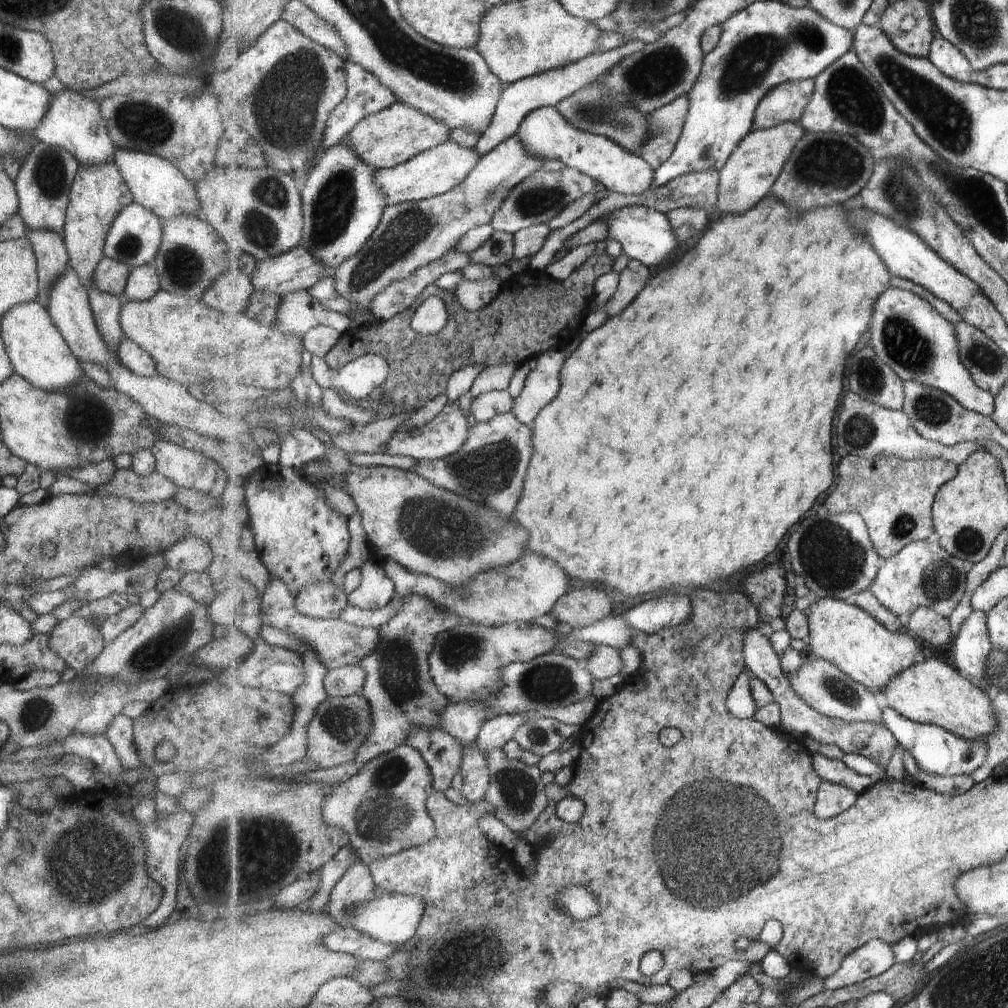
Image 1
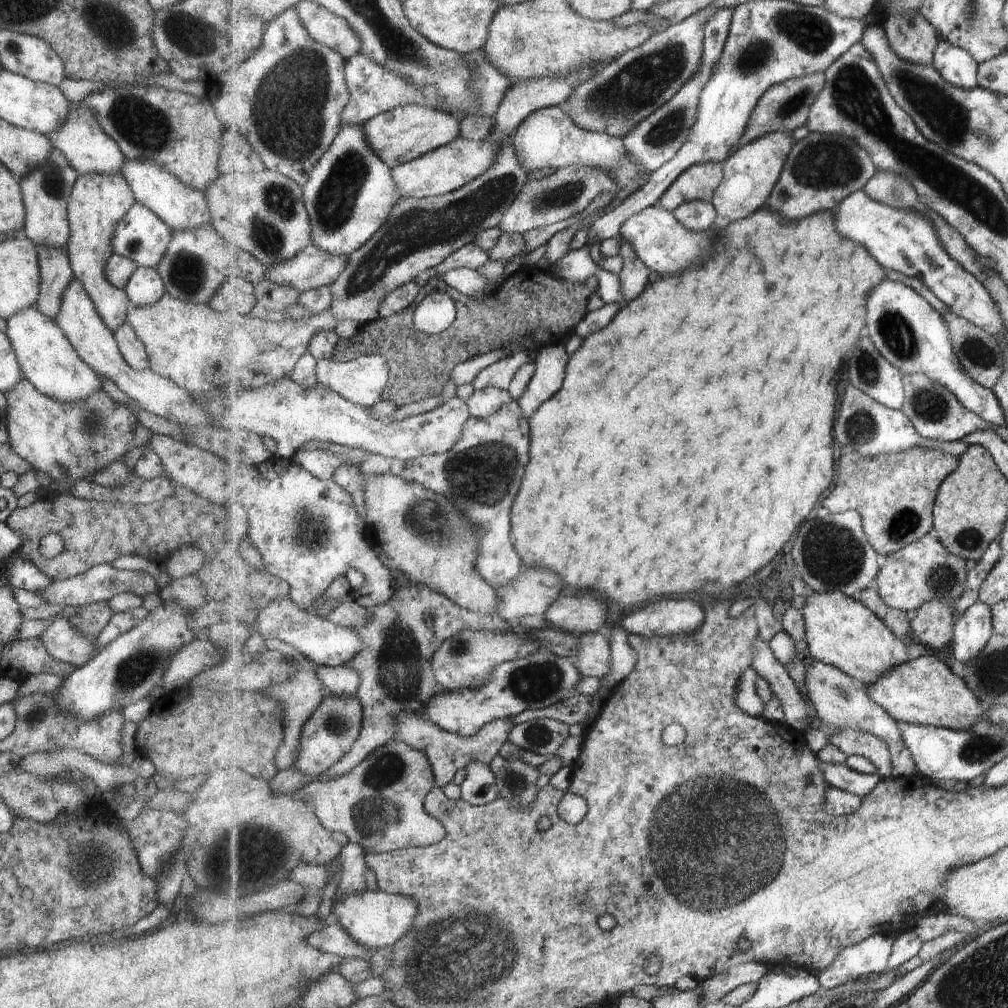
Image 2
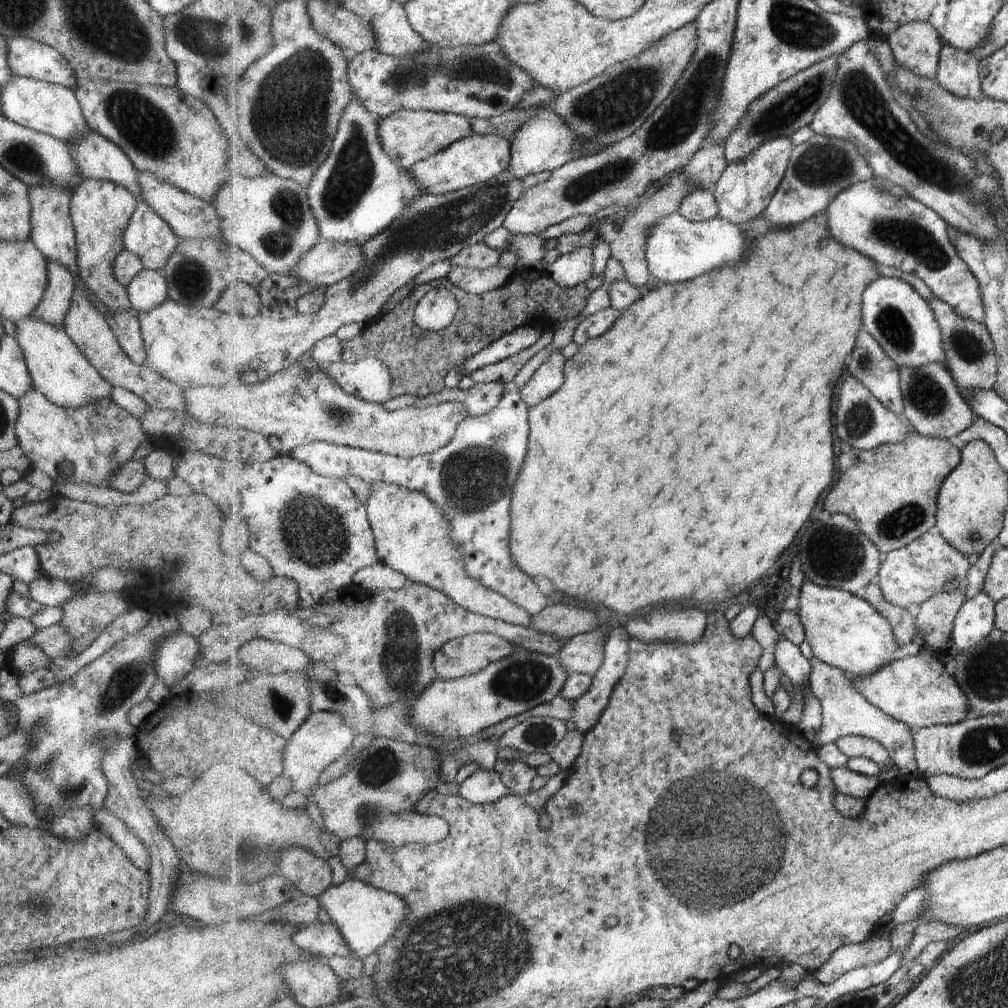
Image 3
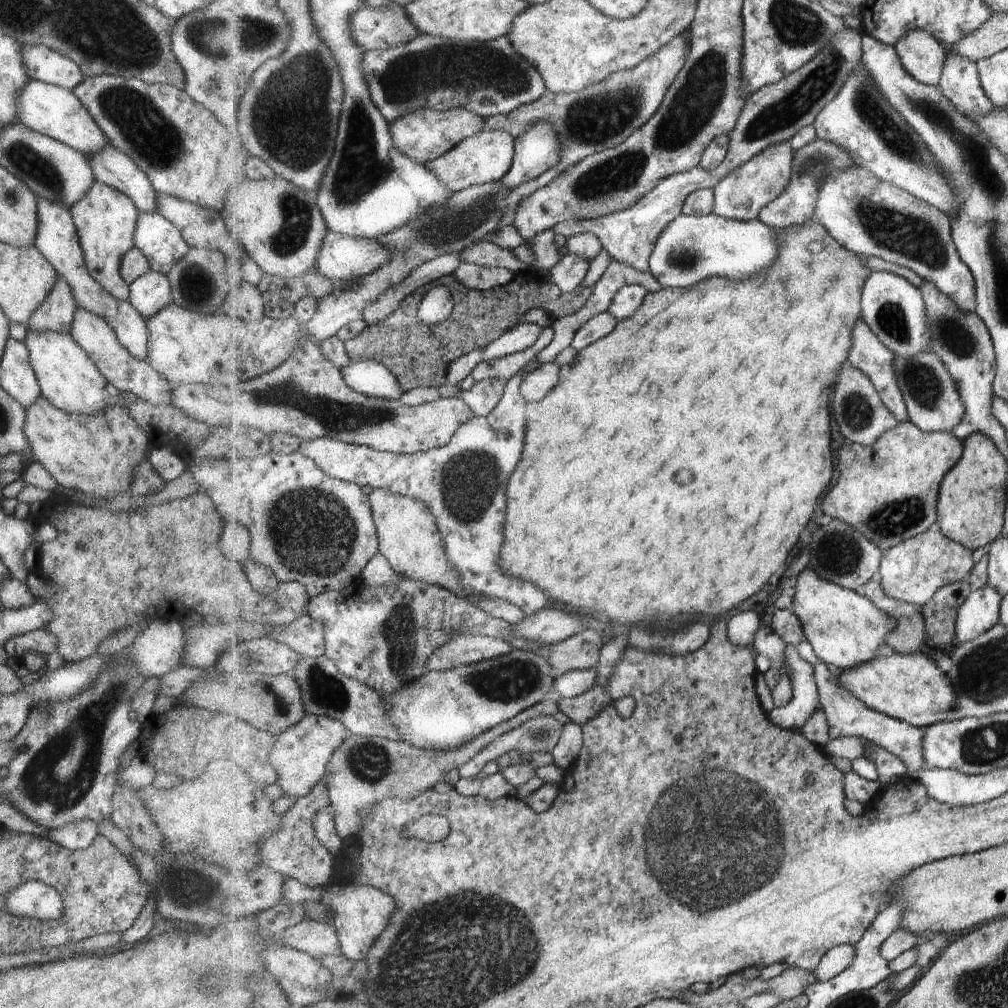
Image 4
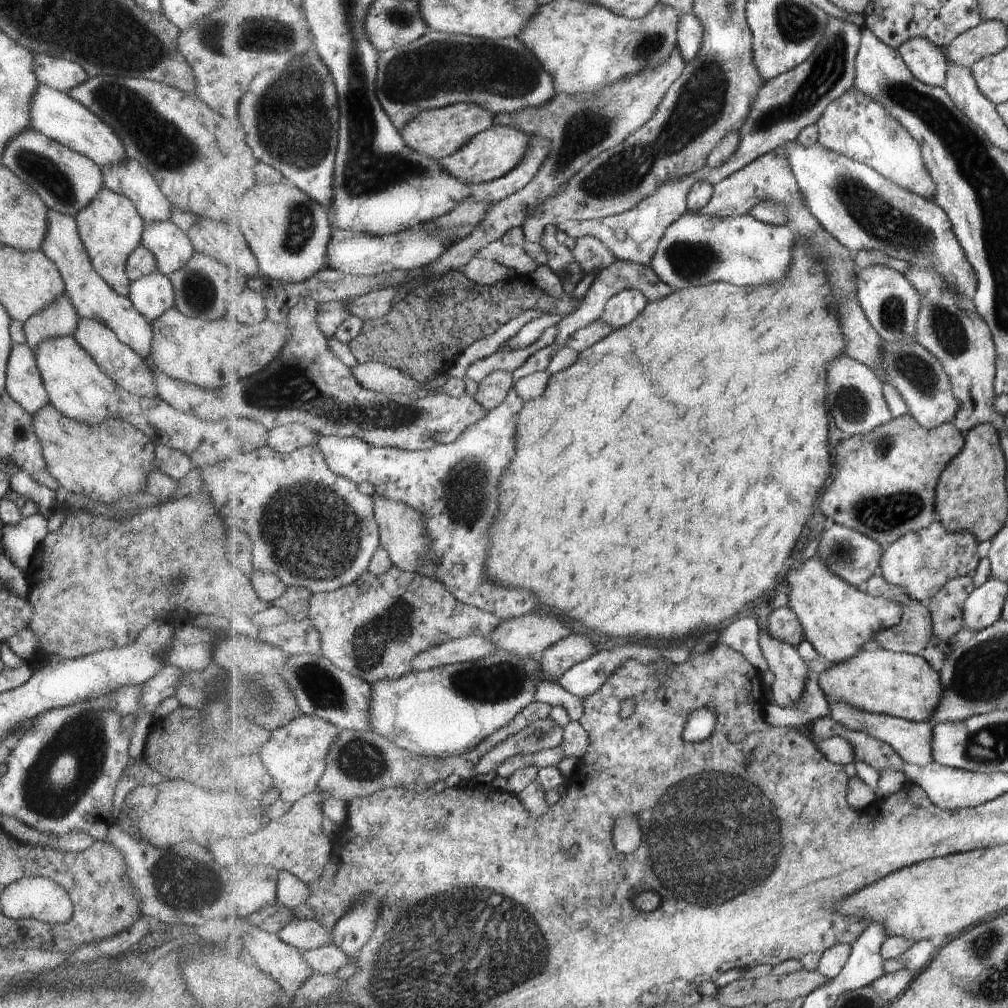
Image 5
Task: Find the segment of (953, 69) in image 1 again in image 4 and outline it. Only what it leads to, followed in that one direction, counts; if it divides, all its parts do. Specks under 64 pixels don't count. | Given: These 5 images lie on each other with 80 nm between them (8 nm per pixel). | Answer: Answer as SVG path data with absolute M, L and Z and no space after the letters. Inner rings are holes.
M951 49L939 87L943 94L968 118L973 118L973 121L985 118L995 110L996 105L983 90L977 63L955 54Z

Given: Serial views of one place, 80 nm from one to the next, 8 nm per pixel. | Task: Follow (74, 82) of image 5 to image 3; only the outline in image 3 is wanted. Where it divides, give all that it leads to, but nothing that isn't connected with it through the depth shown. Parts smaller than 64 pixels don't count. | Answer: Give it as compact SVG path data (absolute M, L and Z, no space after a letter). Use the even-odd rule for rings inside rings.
M6 38L8 45L7 60L13 76L55 83L67 88L77 80L71 65L51 46L27 38Z

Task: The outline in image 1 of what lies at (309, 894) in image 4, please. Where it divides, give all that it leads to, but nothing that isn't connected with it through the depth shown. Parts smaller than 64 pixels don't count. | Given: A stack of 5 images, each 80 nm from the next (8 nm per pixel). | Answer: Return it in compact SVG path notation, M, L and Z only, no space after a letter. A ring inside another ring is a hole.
M389 894L360 908L353 927L361 931L362 935L376 941L395 946L405 945L418 933L425 907L426 902L420 896Z

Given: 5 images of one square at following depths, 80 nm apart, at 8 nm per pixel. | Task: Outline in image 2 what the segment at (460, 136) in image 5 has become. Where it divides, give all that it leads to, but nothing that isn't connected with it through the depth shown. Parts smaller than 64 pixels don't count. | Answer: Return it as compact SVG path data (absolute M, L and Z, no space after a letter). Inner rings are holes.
M405 105L374 116L362 129L369 148L392 169L414 161L460 136L460 120L437 109Z

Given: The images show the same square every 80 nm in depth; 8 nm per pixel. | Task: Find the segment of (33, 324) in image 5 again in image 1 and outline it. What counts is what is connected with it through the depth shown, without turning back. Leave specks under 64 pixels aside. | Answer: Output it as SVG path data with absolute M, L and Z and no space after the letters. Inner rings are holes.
M27 229L24 236L30 242L36 260L36 301L46 308L49 287L68 264L62 235L47 229Z

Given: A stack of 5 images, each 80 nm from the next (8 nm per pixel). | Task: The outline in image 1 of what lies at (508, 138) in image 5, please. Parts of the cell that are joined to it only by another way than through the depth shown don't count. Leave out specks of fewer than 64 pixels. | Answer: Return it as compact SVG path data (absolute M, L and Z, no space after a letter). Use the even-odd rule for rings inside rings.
M447 141L395 168L378 170L374 181L386 199L386 206L392 207L409 201L430 199L453 190L466 180L467 175L470 175L479 161L482 161L482 155L478 153L477 148L471 149L459 143Z

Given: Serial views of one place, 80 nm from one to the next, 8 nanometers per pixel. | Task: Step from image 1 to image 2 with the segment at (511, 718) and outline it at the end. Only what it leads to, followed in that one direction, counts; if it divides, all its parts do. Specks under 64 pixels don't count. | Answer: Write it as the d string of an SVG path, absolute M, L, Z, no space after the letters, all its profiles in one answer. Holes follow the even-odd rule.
M400 713L398 716L397 741L423 751L432 764L437 786L447 786L453 782L455 774L464 769L469 762L480 761L490 765L500 754L503 746L510 740L511 731L516 725L510 718L494 720L486 724L474 737L462 737L454 732L443 730L437 723L424 719L415 713Z

